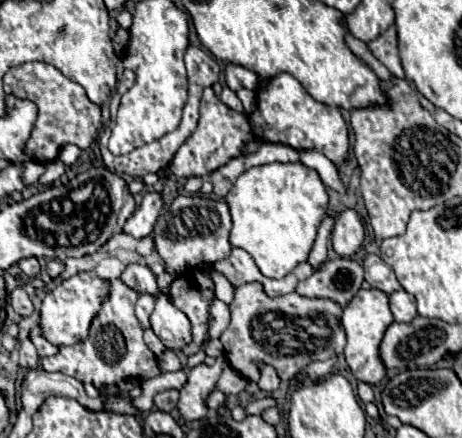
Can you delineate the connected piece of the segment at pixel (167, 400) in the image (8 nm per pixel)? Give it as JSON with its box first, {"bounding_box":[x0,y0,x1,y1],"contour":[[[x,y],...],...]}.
{"bounding_box":[154,390,180,412],"contour":[[[164,390],[154,396],[154,406],[162,412],[172,412],[172,410],[176,410],[178,396],[180,396],[178,390]]]}

